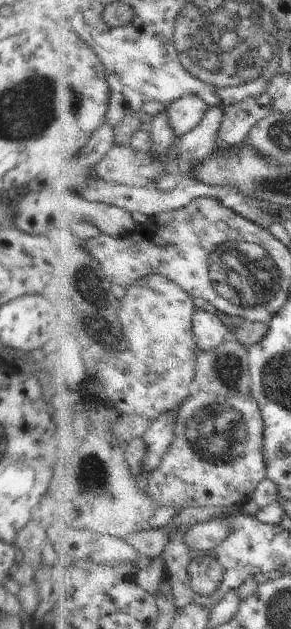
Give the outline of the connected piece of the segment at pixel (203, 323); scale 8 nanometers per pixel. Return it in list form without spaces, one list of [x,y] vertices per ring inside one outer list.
[[[203,309],[196,311],[195,333],[200,349],[204,351],[219,349],[226,341],[233,338],[233,332],[220,316]]]

